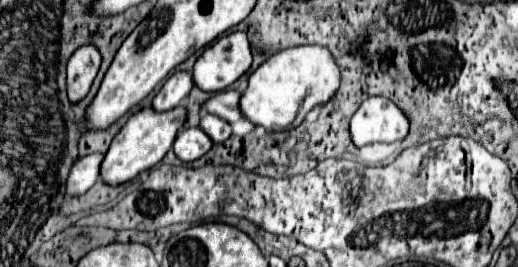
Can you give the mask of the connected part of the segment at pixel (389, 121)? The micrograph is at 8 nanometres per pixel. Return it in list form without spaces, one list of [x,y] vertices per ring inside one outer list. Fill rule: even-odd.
[[[372,96],[352,116],[350,134],[358,148],[372,142],[398,142],[408,134],[408,118],[388,98]]]

